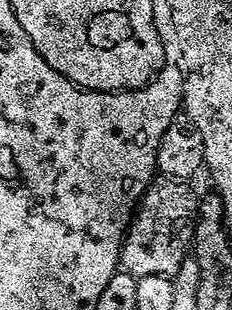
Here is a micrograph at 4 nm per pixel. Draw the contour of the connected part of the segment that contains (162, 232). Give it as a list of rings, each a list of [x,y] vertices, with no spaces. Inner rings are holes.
[[[154,180],[133,211],[125,239],[121,242],[120,269],[139,279],[143,276],[175,275],[187,257],[197,217],[198,195],[193,195],[185,180]],[[161,181],[161,182],[160,182]]]

